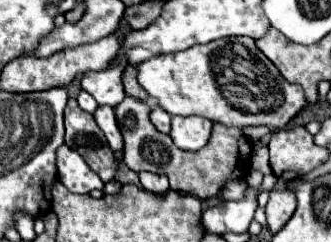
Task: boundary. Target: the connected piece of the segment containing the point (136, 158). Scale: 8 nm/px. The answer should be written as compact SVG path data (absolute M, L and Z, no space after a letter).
M125 97L123 103L115 107L117 123L125 139L123 149L123 163L133 171L153 171L153 173L165 173L169 177L171 189L179 193L187 193L199 199L209 199L219 193L225 181L239 177L245 177L249 171L249 155L251 147L247 137L237 127L225 127L221 123L215 123L215 129L211 133L209 143L195 151L187 153L175 147L169 135L159 133L151 121L149 121L149 105L143 101L135 101L135 97Z

